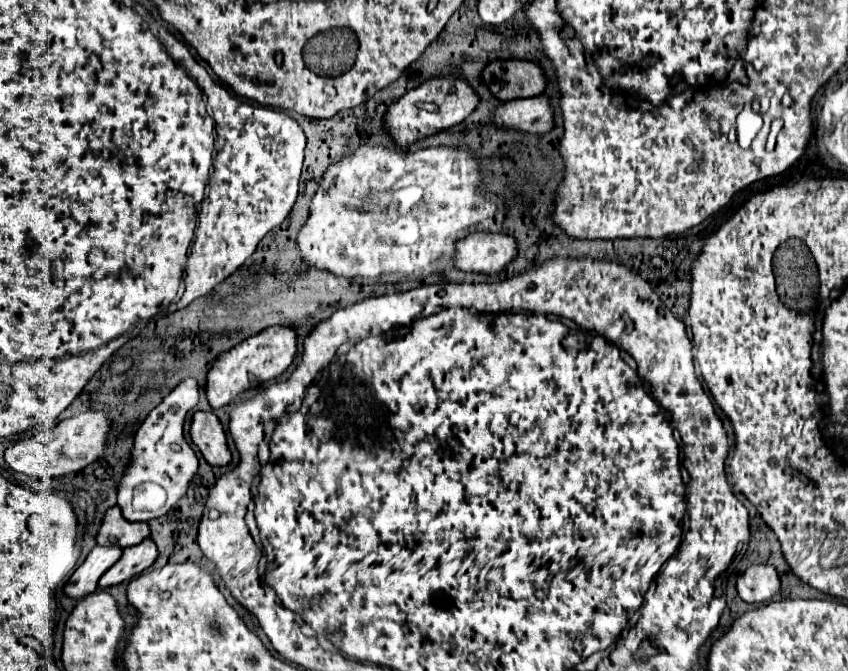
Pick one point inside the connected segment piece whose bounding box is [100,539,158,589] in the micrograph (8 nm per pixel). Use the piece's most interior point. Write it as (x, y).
(135, 559)

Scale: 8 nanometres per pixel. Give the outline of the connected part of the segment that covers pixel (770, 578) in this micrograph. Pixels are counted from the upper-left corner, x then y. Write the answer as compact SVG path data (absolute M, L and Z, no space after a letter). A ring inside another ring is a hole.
M750 565L738 575L736 589L746 603L766 603L772 595L778 593L780 579L774 565Z

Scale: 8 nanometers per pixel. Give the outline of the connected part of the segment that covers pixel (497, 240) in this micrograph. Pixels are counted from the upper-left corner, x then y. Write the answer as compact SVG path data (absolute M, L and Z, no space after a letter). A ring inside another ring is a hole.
M470 233L456 241L456 267L472 273L496 273L516 257L516 241L504 233Z

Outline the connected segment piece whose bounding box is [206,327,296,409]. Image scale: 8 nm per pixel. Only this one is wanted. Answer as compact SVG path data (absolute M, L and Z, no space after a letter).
M268 327L258 335L252 335L232 347L230 351L218 355L212 363L206 379L206 399L212 409L220 409L228 405L234 397L250 389L248 373L254 373L256 379L274 379L284 373L296 355L296 333L290 327Z

